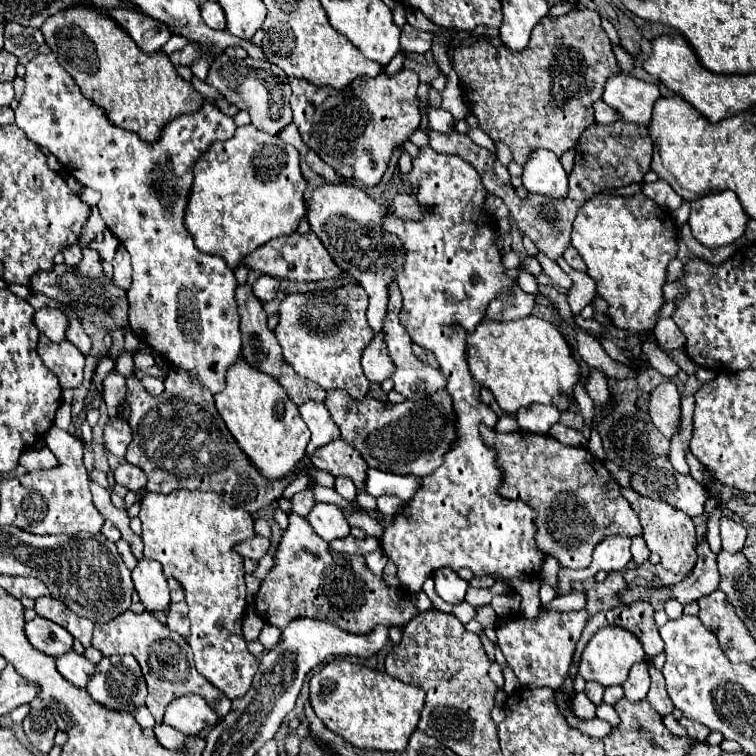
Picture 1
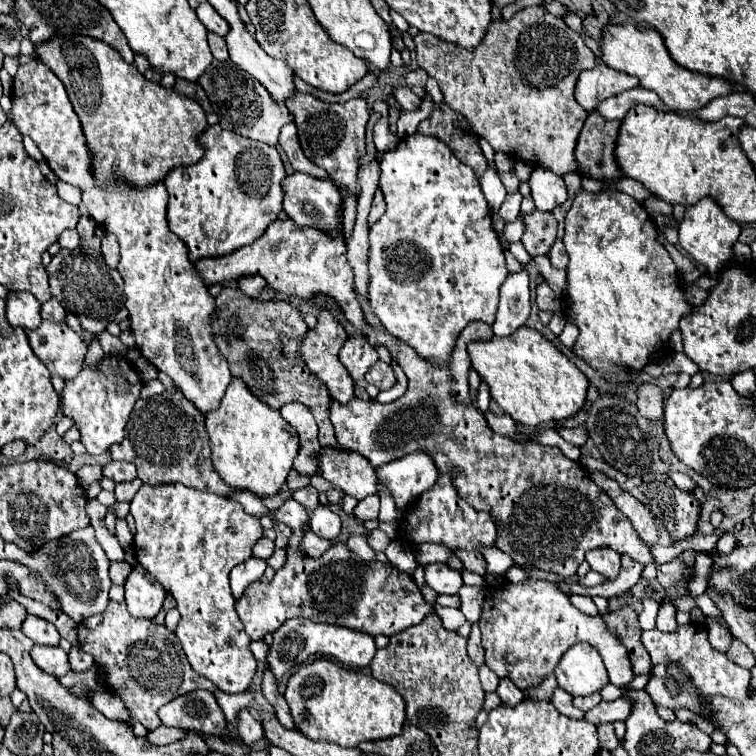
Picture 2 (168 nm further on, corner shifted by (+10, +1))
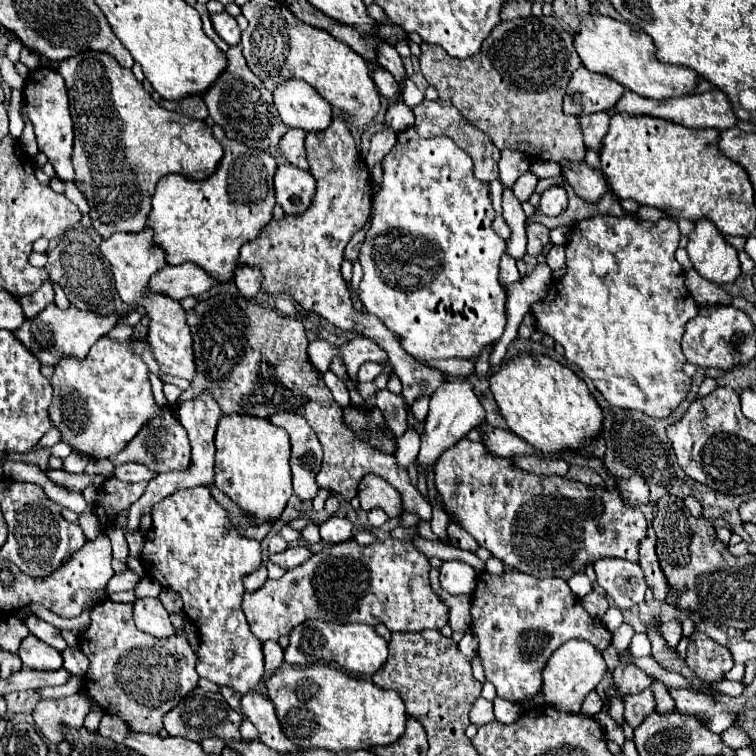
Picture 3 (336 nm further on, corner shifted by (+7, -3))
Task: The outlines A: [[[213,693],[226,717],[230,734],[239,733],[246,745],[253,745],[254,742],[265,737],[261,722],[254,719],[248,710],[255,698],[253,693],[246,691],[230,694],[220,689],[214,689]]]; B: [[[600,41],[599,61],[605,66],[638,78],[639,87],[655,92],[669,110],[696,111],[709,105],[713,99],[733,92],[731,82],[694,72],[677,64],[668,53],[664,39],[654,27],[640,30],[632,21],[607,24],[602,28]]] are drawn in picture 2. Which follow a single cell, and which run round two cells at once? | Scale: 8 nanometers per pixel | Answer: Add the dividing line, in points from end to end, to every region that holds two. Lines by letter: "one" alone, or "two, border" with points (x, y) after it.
A: two, border (247, 709), (242, 708), (236, 716), (237, 731)
B: one

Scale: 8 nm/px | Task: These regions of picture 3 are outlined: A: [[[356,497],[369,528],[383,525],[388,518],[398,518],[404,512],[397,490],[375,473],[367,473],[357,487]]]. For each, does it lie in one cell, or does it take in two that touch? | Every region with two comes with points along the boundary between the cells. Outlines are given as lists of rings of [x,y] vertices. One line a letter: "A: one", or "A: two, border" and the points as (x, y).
A: two, border (364, 512), (377, 506), (388, 517)

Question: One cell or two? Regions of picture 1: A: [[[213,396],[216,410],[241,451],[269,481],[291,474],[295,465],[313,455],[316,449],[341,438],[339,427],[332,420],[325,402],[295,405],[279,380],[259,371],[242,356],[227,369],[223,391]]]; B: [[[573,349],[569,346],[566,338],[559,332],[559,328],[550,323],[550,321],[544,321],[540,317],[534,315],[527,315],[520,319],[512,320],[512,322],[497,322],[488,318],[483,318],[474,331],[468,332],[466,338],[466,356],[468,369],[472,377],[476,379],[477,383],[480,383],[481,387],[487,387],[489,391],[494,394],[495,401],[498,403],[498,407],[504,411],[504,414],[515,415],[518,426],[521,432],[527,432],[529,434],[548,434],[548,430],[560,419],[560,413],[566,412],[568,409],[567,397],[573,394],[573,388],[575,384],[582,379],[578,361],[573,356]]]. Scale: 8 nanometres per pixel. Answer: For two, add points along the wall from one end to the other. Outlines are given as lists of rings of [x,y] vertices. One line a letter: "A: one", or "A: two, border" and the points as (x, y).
A: two, border (299, 406), (299, 416), (310, 434), (304, 453), (306, 457)
B: two, border (561, 411), (554, 405), (542, 405), (534, 402), (527, 406), (522, 406), (514, 414)

